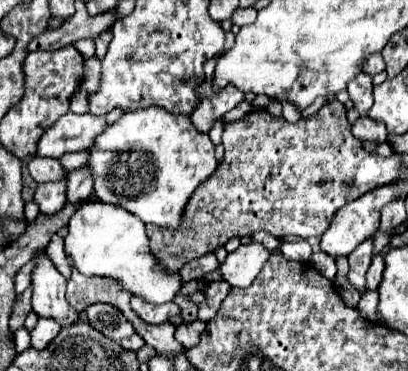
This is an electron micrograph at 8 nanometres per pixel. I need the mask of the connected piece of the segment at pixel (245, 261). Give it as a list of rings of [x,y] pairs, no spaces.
[[[251,241],[249,245],[241,245],[235,253],[229,253],[225,265],[219,265],[219,269],[225,275],[225,281],[233,287],[249,287],[269,255],[271,251],[267,247]]]

